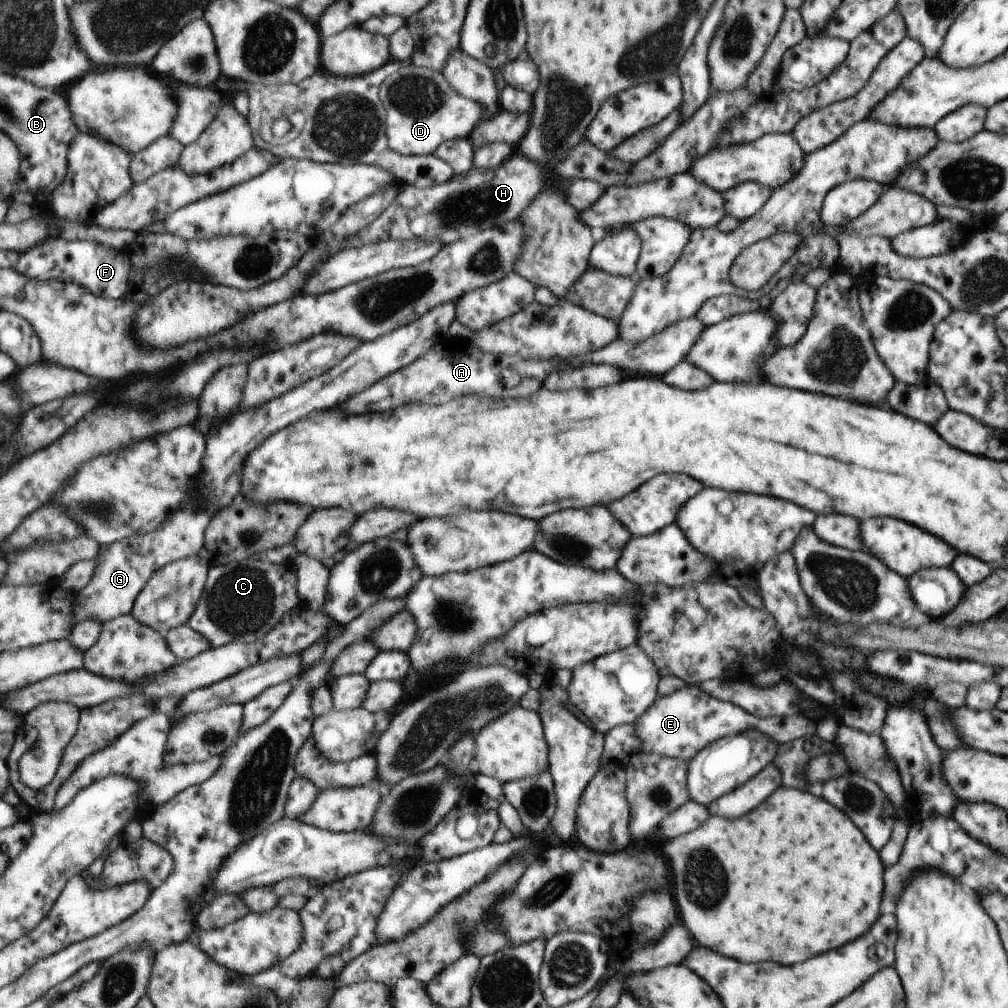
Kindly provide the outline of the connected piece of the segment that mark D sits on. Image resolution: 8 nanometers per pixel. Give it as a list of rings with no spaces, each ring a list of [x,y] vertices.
[[[415,65],[387,75],[378,88],[378,97],[386,109],[383,130],[388,147],[402,155],[431,155],[443,143],[468,139],[484,114],[477,101],[455,91],[441,72]]]

